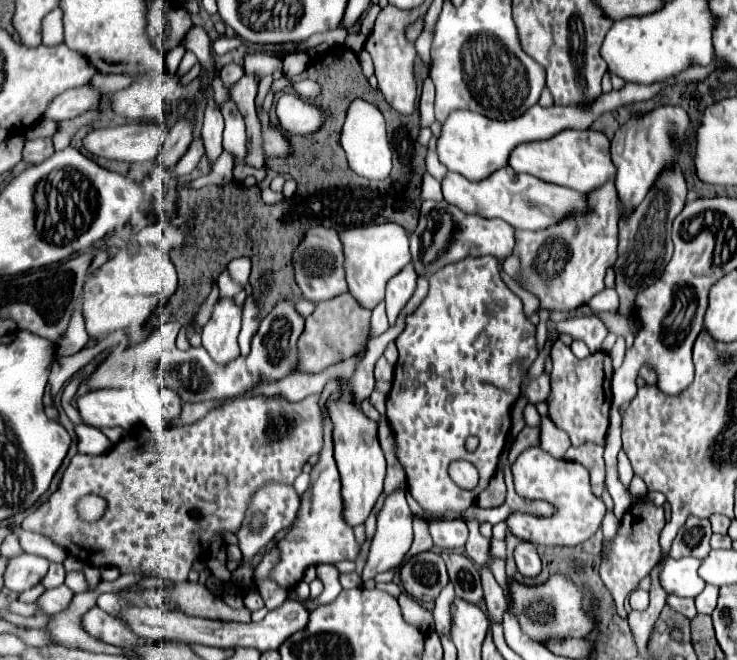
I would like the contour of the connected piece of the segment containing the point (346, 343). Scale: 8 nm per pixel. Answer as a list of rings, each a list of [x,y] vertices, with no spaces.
[[[341,294],[331,300],[319,302],[315,312],[307,318],[305,330],[299,336],[297,366],[331,366],[353,356],[353,352],[363,352],[367,332],[369,332],[371,312],[361,308],[351,294]]]

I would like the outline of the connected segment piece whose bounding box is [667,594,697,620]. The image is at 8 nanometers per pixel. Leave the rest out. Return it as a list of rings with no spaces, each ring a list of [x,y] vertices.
[[[669,594],[669,598],[667,598],[667,606],[671,606],[671,608],[677,610],[677,612],[681,612],[681,614],[687,616],[689,620],[697,616],[697,610],[695,610],[695,604],[693,604],[693,598],[679,598],[679,596]]]

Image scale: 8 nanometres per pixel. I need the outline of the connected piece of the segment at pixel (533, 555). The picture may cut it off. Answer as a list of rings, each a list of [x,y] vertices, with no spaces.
[[[521,542],[521,544],[515,548],[513,558],[515,558],[515,562],[517,562],[517,568],[519,568],[525,576],[537,576],[539,570],[542,569],[542,561],[534,544]]]

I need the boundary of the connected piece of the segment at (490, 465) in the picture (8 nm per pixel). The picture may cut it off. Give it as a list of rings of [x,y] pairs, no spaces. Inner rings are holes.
[[[469,256],[437,270],[429,276],[429,294],[413,314],[405,316],[405,330],[395,340],[399,360],[395,364],[385,416],[393,432],[397,460],[407,476],[407,490],[423,508],[427,522],[439,522],[447,512],[461,514],[477,500],[495,474],[511,428],[511,406],[521,394],[525,372],[539,354],[535,332],[537,328],[523,312],[523,302],[501,280],[497,258],[493,256]],[[467,436],[477,436],[481,440],[475,452],[465,450]],[[453,460],[467,460],[479,470],[481,478],[477,488],[463,490],[451,482],[447,466]]]

